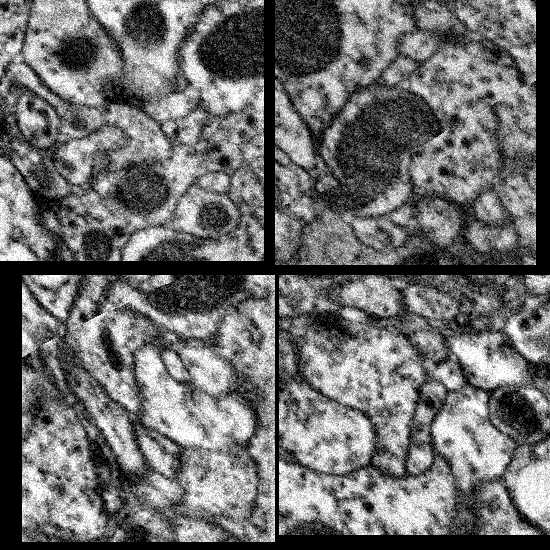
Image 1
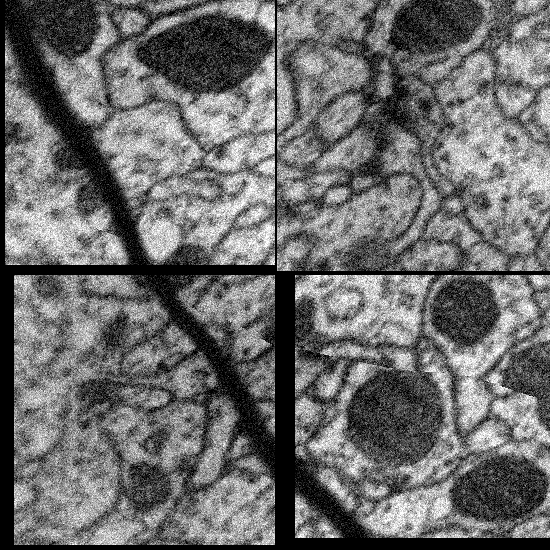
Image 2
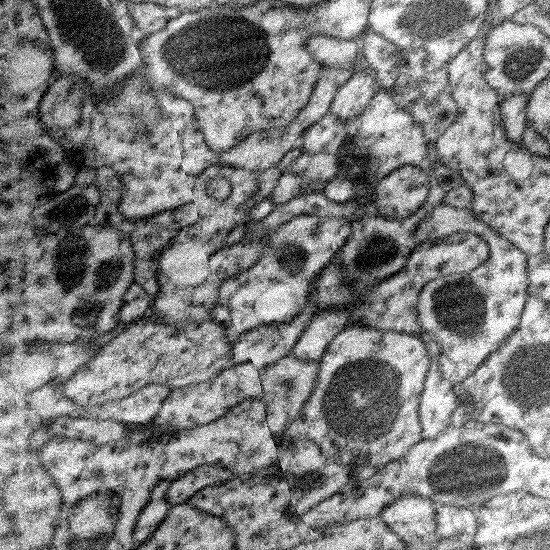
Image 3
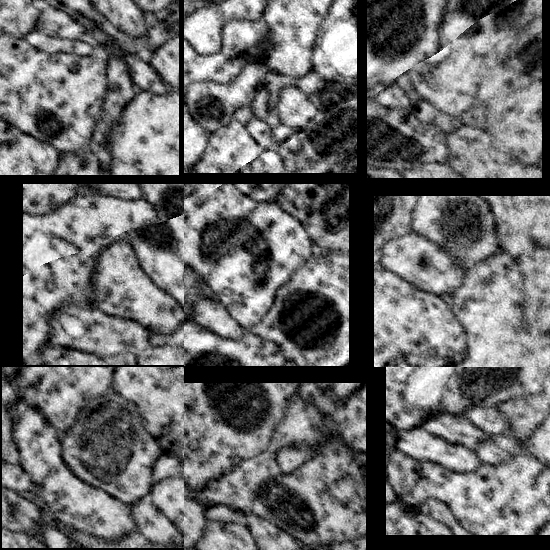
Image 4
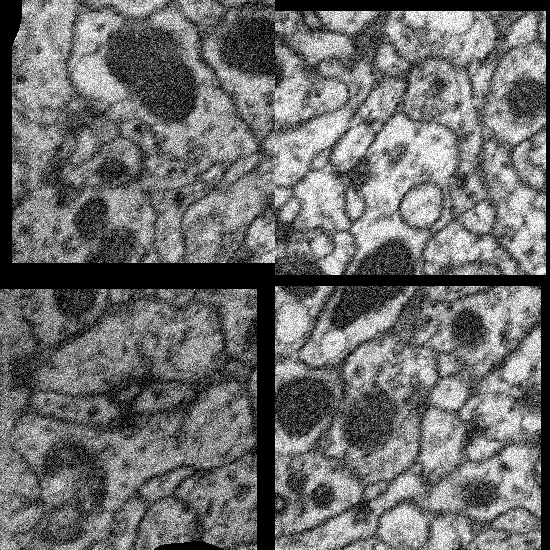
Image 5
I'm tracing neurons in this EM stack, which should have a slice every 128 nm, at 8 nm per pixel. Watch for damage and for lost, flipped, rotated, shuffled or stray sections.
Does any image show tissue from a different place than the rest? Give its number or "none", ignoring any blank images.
none

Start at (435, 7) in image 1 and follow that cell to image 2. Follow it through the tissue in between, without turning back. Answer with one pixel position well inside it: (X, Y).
(478, 312)

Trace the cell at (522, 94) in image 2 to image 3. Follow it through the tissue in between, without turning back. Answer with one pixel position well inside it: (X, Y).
(514, 109)

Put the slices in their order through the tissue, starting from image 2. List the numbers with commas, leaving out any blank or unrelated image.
2, 3, 5, 4, 1

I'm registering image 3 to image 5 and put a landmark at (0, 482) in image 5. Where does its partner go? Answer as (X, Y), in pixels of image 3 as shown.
(19, 495)

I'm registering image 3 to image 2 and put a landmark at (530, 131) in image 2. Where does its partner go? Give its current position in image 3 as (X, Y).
(532, 122)

